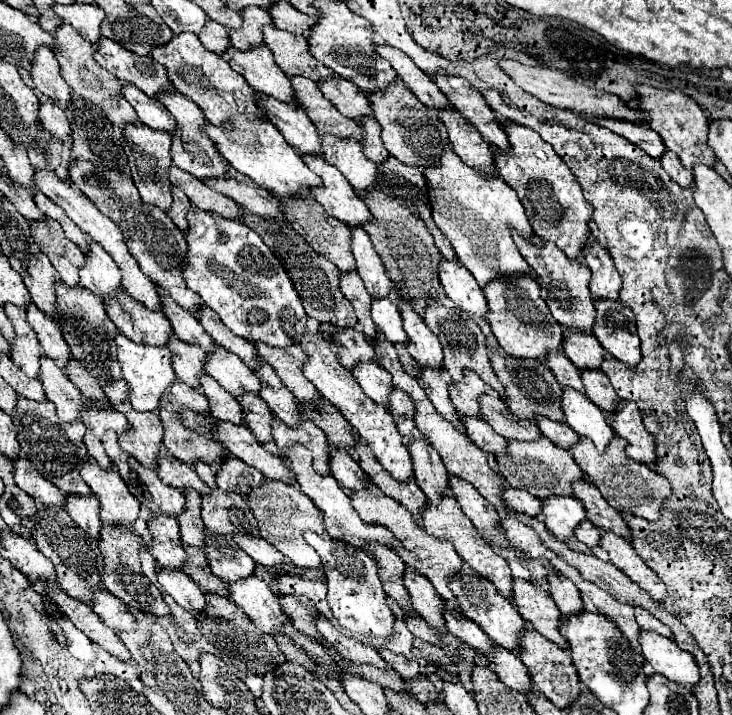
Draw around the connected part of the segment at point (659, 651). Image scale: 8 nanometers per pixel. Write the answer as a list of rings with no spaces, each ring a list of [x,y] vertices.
[[[641,630],[639,642],[645,660],[657,674],[683,684],[685,688],[693,688],[699,682],[699,668],[695,664],[695,658],[689,652],[681,650],[671,638],[665,638],[657,632]]]

